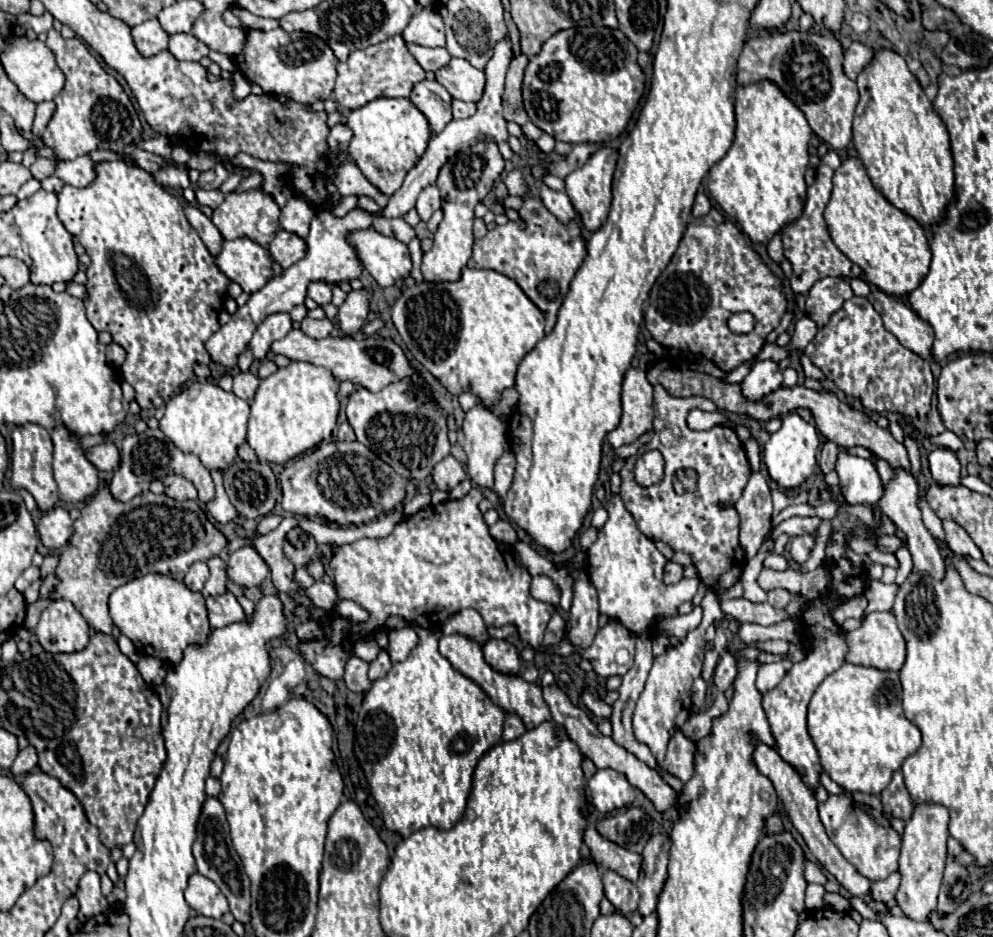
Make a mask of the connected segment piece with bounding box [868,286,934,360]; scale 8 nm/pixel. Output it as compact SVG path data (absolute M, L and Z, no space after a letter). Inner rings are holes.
M872 286L868 300L872 306L880 312L884 326L900 340L902 346L912 350L924 360L932 358L932 342L934 342L934 330L932 326L922 320L910 306L906 306L904 300L892 298Z

